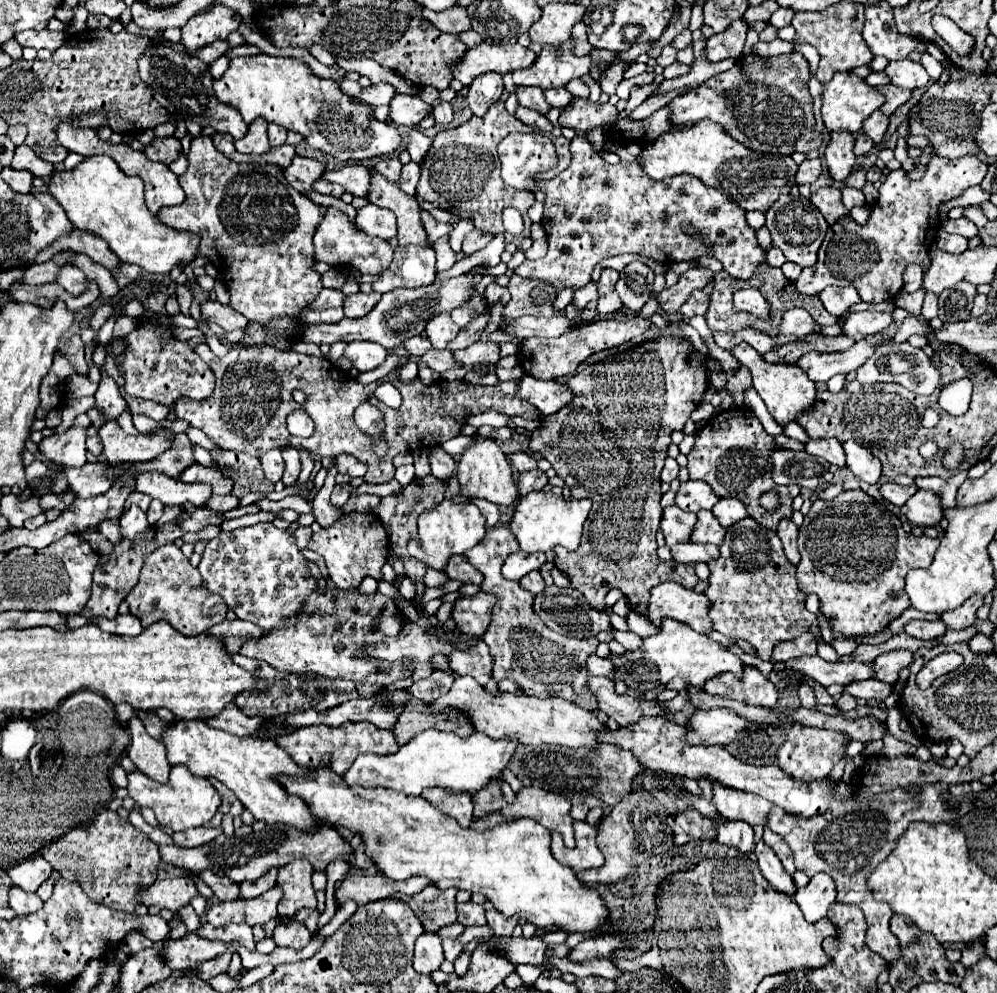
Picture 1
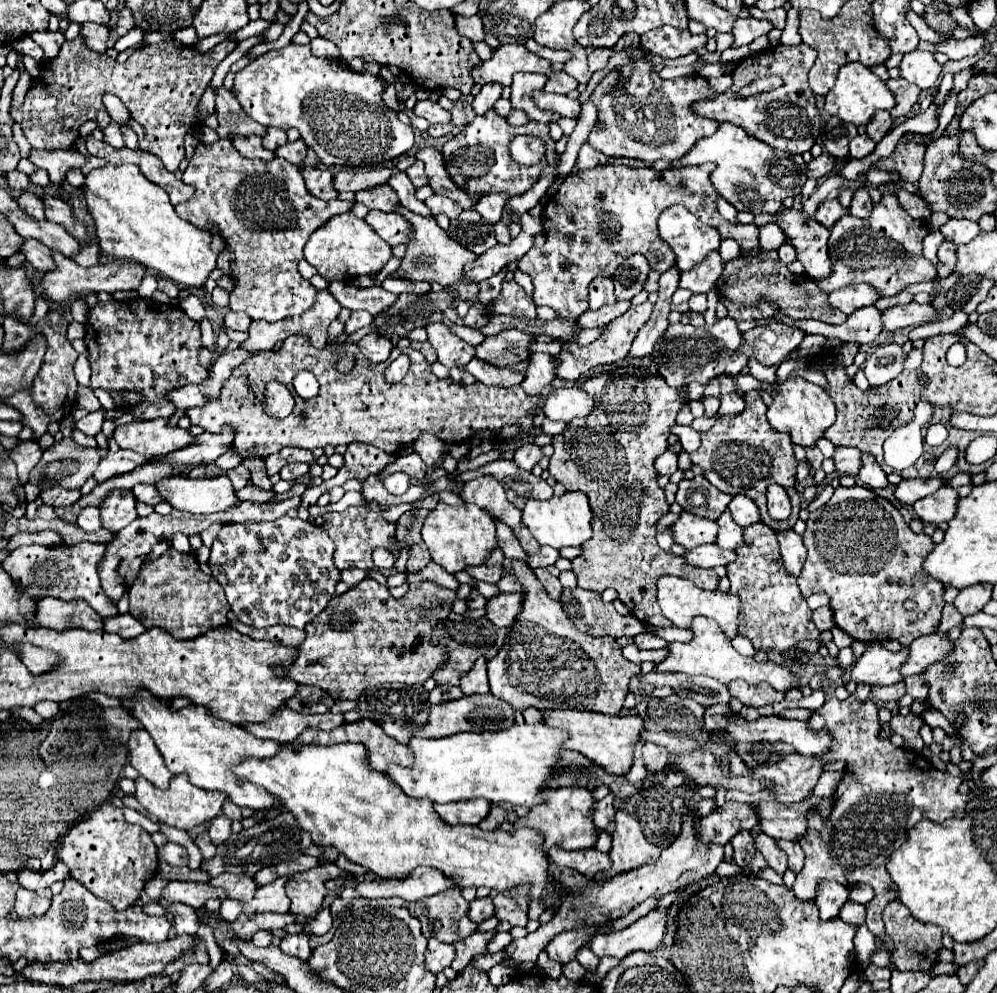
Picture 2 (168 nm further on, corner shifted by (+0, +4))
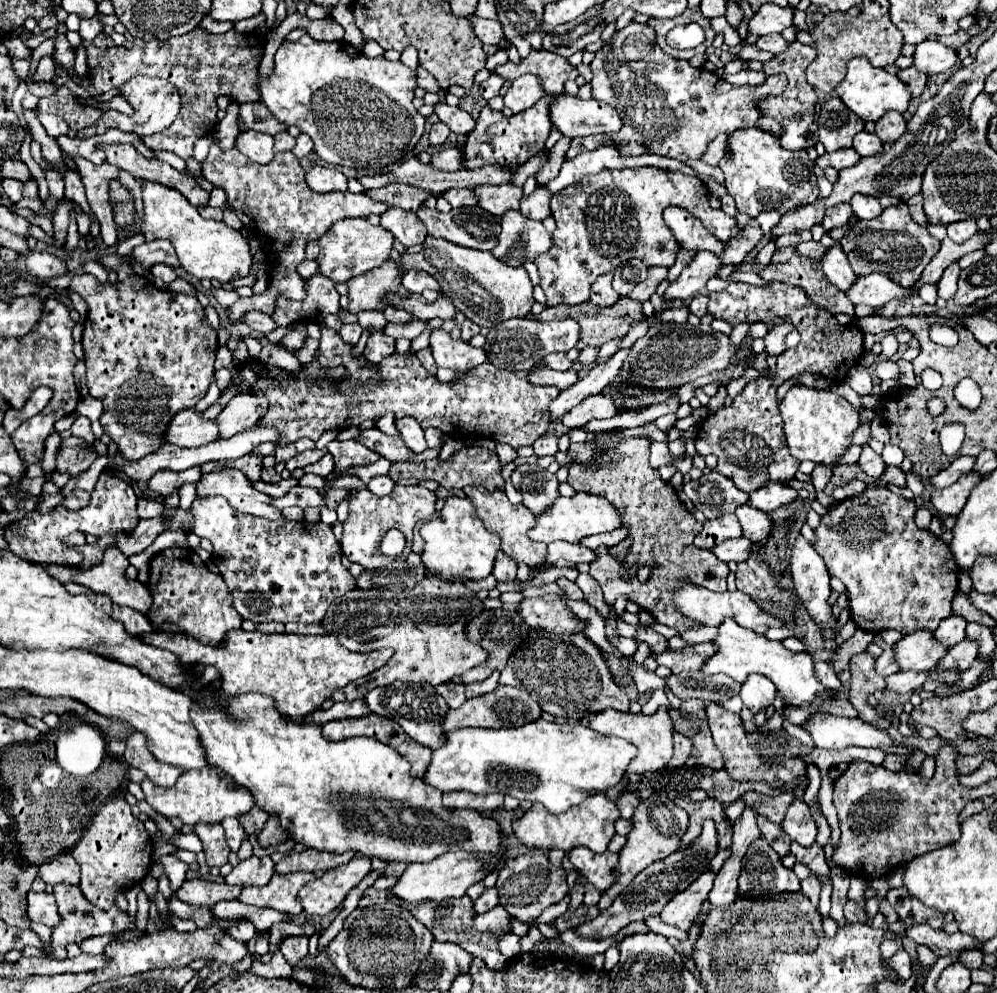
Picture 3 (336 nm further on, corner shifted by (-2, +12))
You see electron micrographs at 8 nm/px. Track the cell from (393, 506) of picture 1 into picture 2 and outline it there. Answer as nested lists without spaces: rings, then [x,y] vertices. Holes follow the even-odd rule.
[[[365,578],[349,592],[341,594],[341,598],[333,598],[323,610],[319,622],[311,622],[305,632],[307,638],[299,646],[299,658],[295,666],[291,666],[287,678],[293,678],[299,684],[311,684],[327,690],[335,700],[357,700],[367,688],[379,684],[423,684],[427,678],[439,670],[449,652],[443,646],[435,646],[431,640],[431,632],[437,622],[447,620],[451,614],[451,606],[457,598],[455,590],[447,590],[435,582],[419,582],[409,584],[409,590],[403,598],[393,598],[387,588],[381,588],[375,580]]]

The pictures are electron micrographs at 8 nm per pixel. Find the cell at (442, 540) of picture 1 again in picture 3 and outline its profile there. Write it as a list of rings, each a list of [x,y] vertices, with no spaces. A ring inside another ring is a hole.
[[[449,496],[439,516],[421,526],[421,536],[425,540],[425,550],[421,552],[425,568],[439,574],[443,580],[481,580],[491,574],[493,560],[499,550],[499,538],[481,524],[469,498]]]

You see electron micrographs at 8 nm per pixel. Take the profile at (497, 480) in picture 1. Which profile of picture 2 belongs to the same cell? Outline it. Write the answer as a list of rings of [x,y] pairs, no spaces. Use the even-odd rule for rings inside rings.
[[[483,476],[477,480],[471,480],[461,490],[461,500],[469,504],[477,504],[481,510],[485,510],[493,520],[503,522],[511,528],[513,536],[519,540],[521,548],[527,554],[539,552],[539,542],[531,536],[531,532],[521,522],[521,512],[515,510],[515,506],[509,506],[503,486],[493,476]]]

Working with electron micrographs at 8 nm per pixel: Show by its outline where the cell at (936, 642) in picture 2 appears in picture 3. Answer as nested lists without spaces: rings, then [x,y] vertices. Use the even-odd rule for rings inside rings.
[[[949,616],[945,618],[945,622],[941,622],[941,626],[933,634],[937,642],[941,642],[945,648],[953,648],[965,640],[965,626],[967,626],[965,618]]]

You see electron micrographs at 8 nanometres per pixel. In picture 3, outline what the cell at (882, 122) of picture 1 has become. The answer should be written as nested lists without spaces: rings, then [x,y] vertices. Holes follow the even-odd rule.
[[[893,110],[885,112],[885,116],[879,118],[879,122],[875,124],[875,134],[877,134],[883,142],[897,140],[905,130],[907,130],[907,124],[905,124],[903,114],[893,112]]]

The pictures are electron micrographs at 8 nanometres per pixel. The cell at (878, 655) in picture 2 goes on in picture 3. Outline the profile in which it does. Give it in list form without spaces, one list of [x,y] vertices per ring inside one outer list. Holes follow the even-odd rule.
[[[927,630],[905,634],[899,642],[893,644],[893,654],[895,662],[899,664],[899,670],[927,672],[937,664],[939,658],[945,656],[945,652],[947,648],[935,642],[933,632]]]

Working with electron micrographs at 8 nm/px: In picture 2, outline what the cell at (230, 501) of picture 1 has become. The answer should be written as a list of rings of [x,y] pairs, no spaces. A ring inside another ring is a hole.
[[[249,484],[247,488],[241,488],[237,492],[239,500],[255,500],[255,502],[269,502],[273,496],[275,496],[275,492],[263,492],[261,488],[257,488],[253,484]]]

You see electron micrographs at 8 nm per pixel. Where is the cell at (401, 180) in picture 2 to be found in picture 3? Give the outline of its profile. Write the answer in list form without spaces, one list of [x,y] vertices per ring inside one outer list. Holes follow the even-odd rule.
[[[421,204],[415,214],[435,238],[445,238],[459,246],[477,250],[493,250],[497,246],[501,226],[497,218],[487,210],[481,210],[481,206],[459,208],[451,210],[449,214],[441,214]]]

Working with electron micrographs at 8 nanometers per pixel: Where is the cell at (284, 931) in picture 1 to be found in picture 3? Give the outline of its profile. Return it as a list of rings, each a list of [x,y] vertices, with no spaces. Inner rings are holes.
[[[289,936],[281,942],[281,952],[289,964],[295,964],[303,956],[307,956],[307,944],[309,944],[307,936]]]

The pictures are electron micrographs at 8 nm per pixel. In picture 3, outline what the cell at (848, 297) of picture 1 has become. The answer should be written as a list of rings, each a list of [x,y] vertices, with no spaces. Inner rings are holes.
[[[867,274],[859,276],[855,284],[847,290],[847,298],[853,304],[867,304],[867,306],[881,306],[893,298],[901,298],[909,294],[907,288],[901,288],[885,274]]]

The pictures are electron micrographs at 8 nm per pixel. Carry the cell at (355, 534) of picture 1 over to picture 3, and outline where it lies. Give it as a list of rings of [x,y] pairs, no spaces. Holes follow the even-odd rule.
[[[395,486],[389,496],[381,496],[381,498],[371,494],[369,490],[353,490],[349,498],[349,518],[343,522],[343,536],[341,536],[343,554],[351,562],[361,564],[367,570],[389,566],[393,558],[383,556],[379,550],[379,544],[389,528],[397,528],[409,540],[409,546],[399,556],[399,560],[407,560],[407,556],[411,554],[411,544],[413,544],[413,528],[419,520],[425,520],[435,512],[435,500],[437,500],[435,492],[423,486]]]

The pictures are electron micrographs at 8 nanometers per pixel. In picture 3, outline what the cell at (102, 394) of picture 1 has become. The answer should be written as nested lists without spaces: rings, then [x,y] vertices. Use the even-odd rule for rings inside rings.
[[[77,416],[77,420],[71,426],[71,432],[73,432],[73,436],[83,438],[89,444],[93,444],[93,440],[95,440],[93,430],[91,430],[91,420],[87,416]]]

